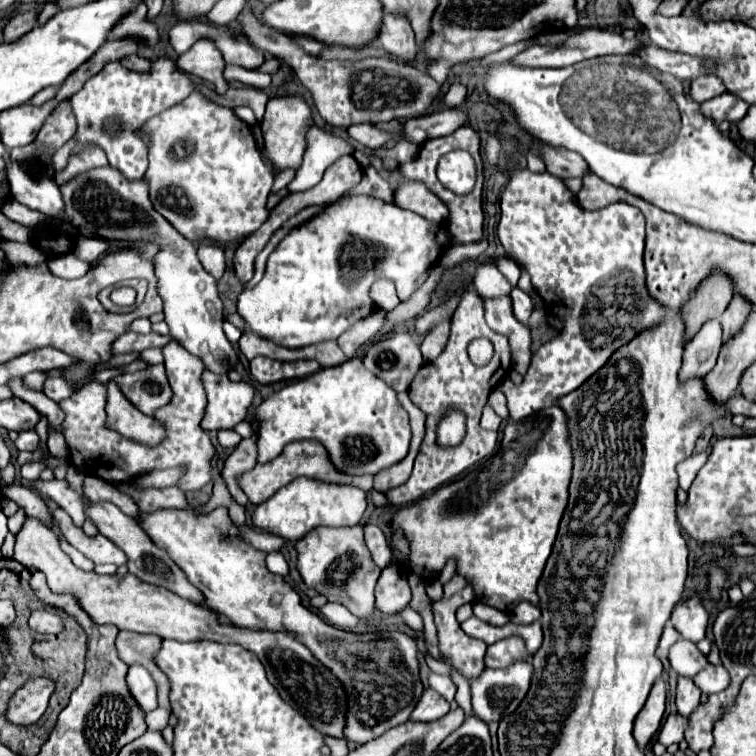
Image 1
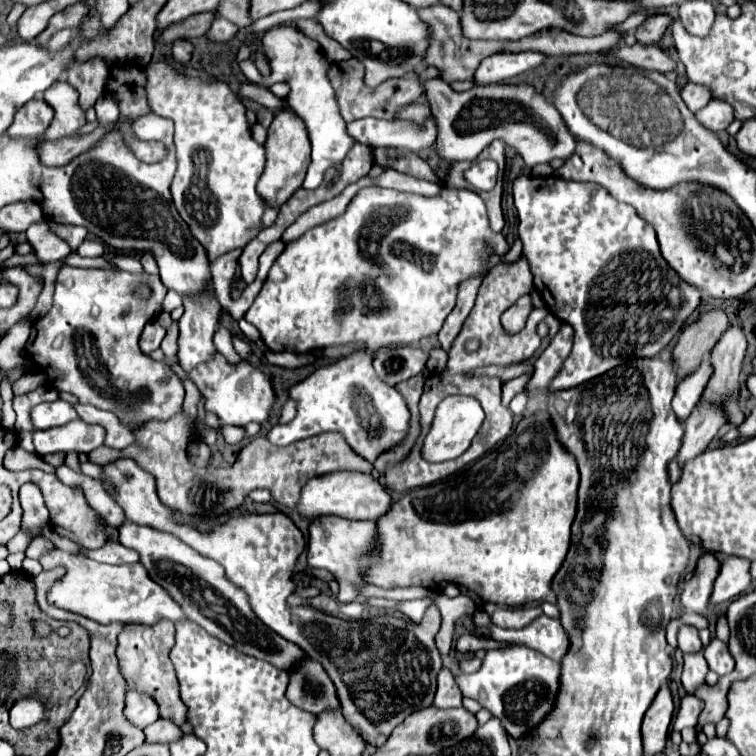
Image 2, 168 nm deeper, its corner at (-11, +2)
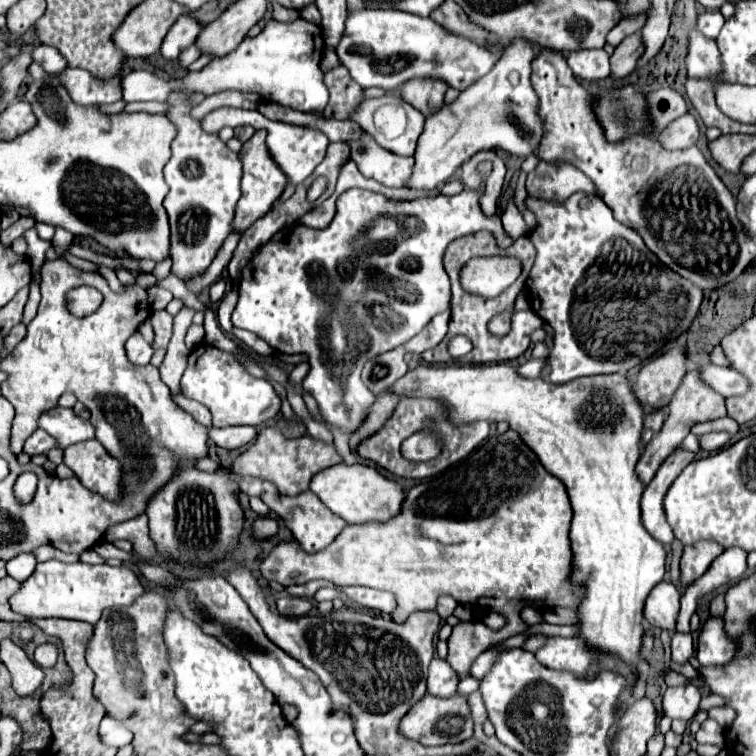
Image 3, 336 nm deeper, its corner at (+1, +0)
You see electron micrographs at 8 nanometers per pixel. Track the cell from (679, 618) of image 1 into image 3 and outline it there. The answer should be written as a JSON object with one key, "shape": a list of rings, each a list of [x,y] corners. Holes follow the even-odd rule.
{"shape":[[[700,542],[694,546],[684,548],[684,556],[680,560],[680,594],[686,592],[686,588],[696,582],[712,564],[714,558],[722,554],[718,544],[712,542]]]}

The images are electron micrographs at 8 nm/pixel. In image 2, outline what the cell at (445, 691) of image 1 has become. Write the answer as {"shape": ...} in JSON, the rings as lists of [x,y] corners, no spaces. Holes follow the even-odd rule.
{"shape":[[[510,646],[504,650],[490,650],[484,664],[474,674],[462,674],[456,678],[464,696],[478,700],[496,718],[500,718],[506,732],[516,740],[528,730],[534,730],[552,706],[556,706],[556,694],[560,690],[560,662],[554,662],[528,646]]]}

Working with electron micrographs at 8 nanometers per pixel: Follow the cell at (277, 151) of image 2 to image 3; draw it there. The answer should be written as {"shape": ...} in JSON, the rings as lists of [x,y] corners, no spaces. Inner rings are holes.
{"shape":[[[256,130],[256,134],[248,142],[244,142],[242,152],[240,152],[240,160],[244,164],[244,176],[242,176],[242,198],[238,200],[238,206],[236,206],[236,228],[234,230],[238,232],[244,232],[258,218],[262,218],[272,208],[272,204],[282,196],[284,186],[288,182],[286,174],[268,154],[266,136],[268,136],[266,130]]]}

